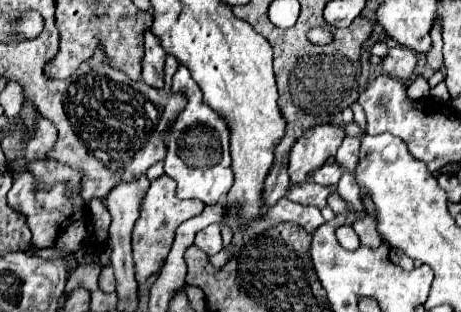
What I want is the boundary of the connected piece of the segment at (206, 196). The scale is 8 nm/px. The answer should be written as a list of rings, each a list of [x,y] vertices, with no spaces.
[[[177,68],[173,76],[171,92],[187,94],[187,108],[179,114],[177,122],[171,126],[167,138],[167,156],[165,156],[165,174],[177,182],[179,198],[197,198],[203,204],[217,204],[231,188],[231,156],[229,156],[229,130],[225,120],[205,106],[197,82],[193,82],[189,68]]]

